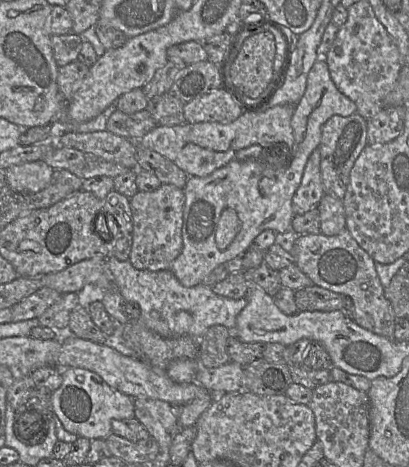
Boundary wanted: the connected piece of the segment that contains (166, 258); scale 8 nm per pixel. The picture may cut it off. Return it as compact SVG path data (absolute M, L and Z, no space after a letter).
M162 184L151 192L138 191L130 198L133 240L129 261L139 270L170 270L183 247L182 226L185 204L184 189Z

